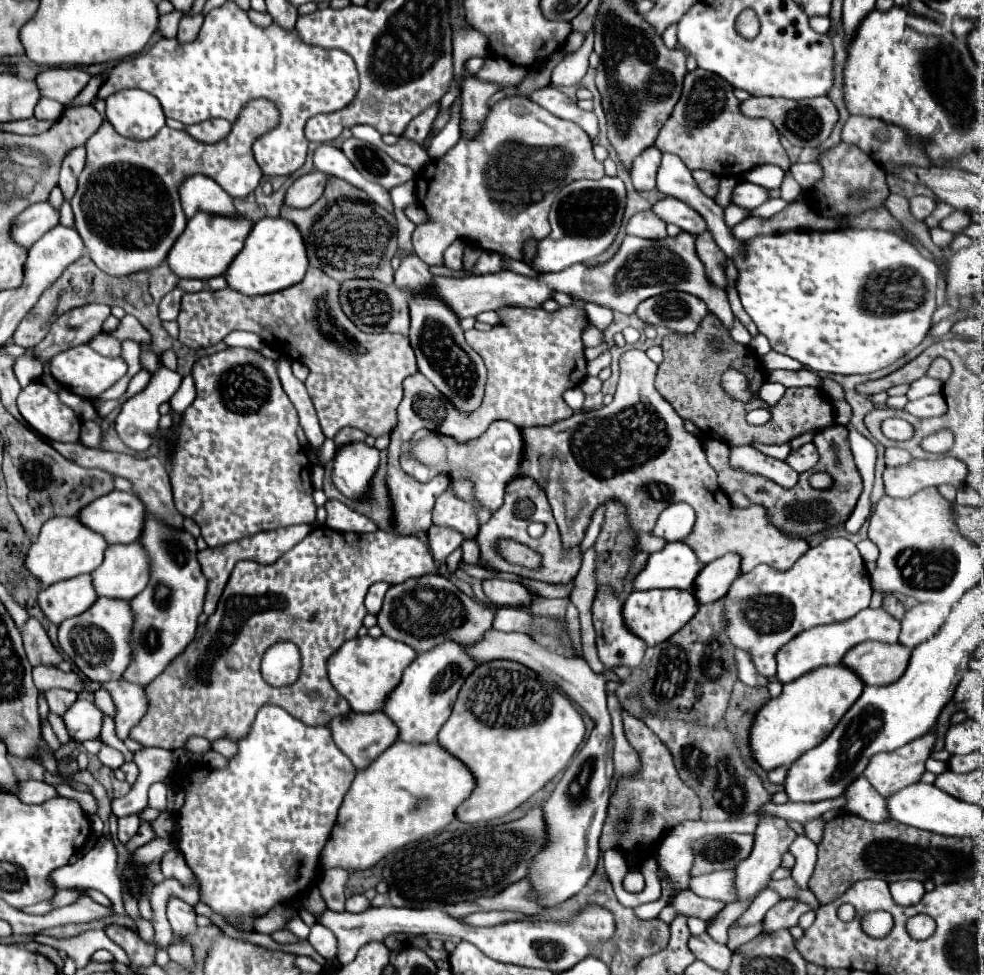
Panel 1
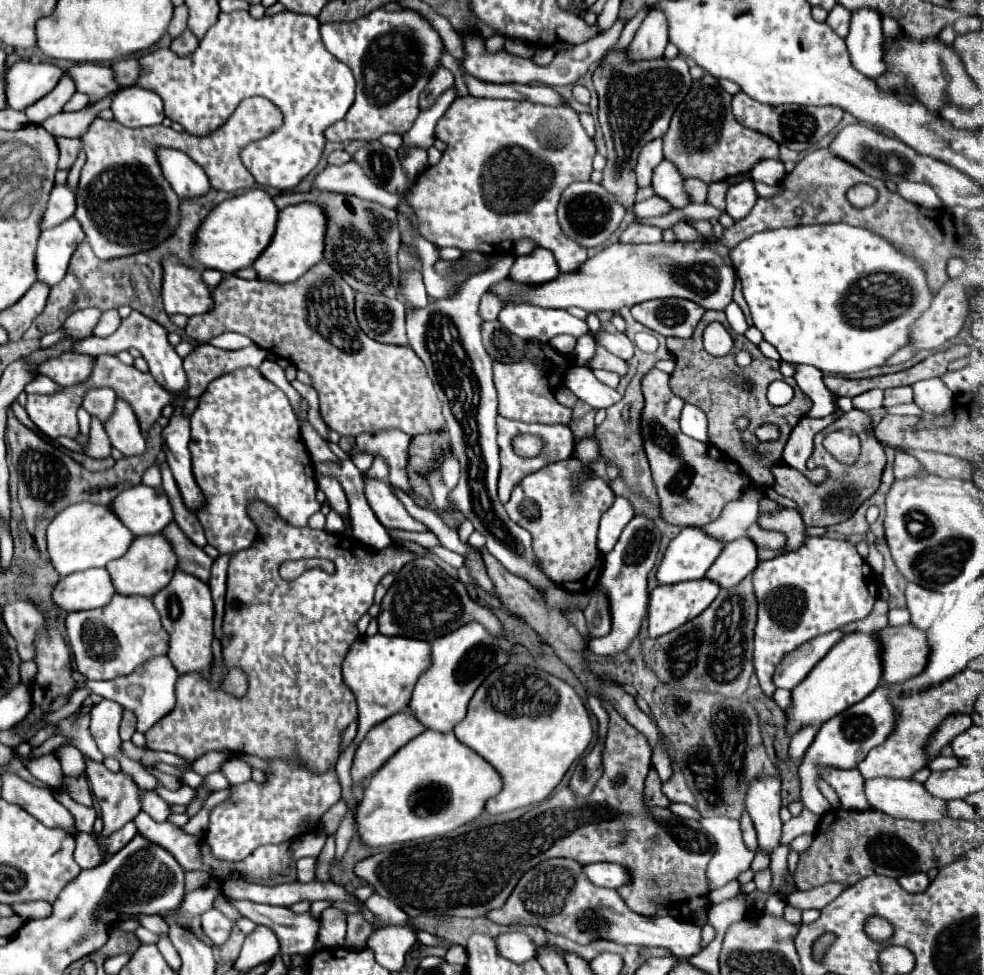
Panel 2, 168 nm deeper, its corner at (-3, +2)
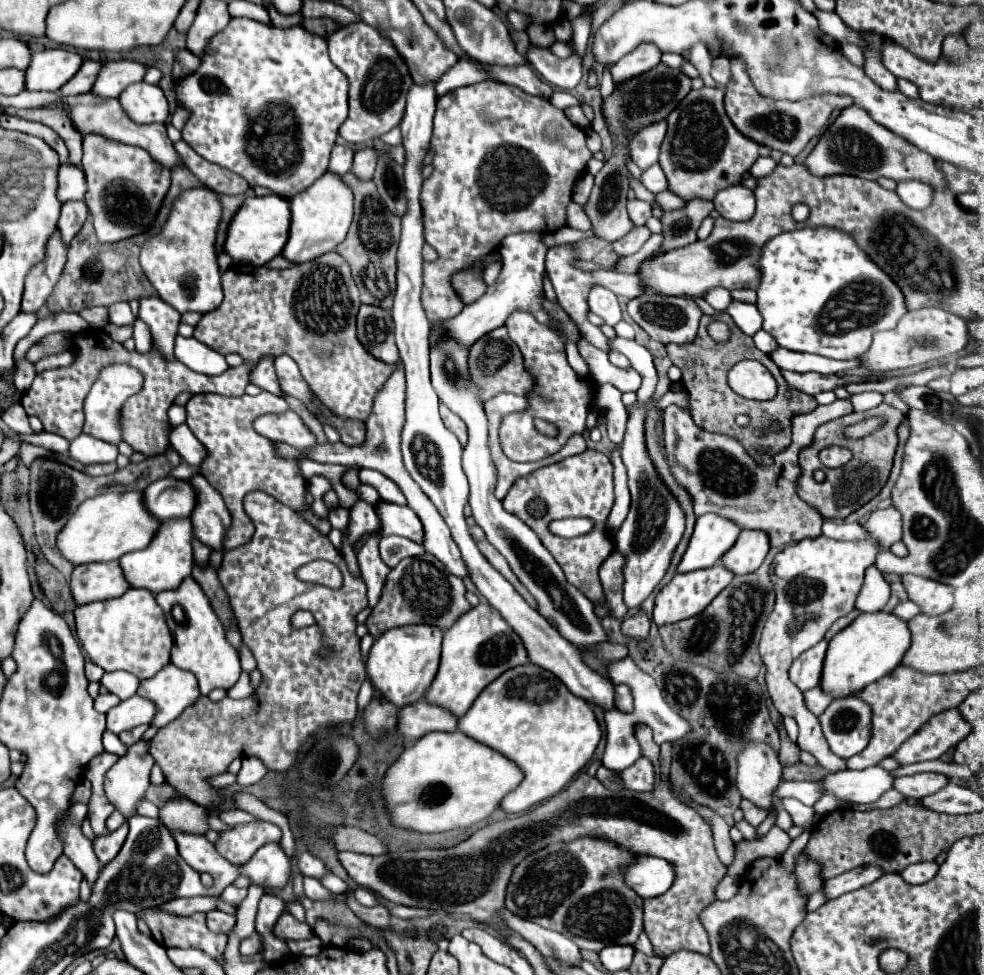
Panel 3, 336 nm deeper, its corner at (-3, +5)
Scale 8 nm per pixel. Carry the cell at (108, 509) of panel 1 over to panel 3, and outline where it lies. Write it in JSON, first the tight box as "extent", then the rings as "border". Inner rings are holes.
{"extent":[142,478,196,522],"border":[[[162,478],[142,490],[146,510],[160,522],[188,518],[196,506],[196,494],[184,480]]]}

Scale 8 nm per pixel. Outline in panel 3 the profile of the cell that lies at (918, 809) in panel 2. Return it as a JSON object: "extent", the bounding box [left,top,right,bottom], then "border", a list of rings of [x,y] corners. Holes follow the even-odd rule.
{"extent":[814,766,894,814],"border":[[[872,766],[866,770],[844,770],[824,776],[826,794],[814,804],[818,814],[832,812],[840,806],[840,800],[850,800],[858,804],[872,804],[884,792],[894,788],[894,776],[880,768]]]}

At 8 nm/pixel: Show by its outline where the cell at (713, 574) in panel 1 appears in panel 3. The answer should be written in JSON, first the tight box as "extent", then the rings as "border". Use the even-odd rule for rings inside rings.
{"extent":[722,530,768,574],"border":[[[742,530],[734,548],[722,556],[724,568],[728,568],[732,574],[750,574],[760,568],[764,556],[768,554],[768,536],[760,530]]]}

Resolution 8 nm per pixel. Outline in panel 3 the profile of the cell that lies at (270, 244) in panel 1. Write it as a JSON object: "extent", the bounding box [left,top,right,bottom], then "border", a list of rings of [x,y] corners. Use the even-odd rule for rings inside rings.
{"extent":[282,172,352,264],"border":[[[326,172],[310,188],[290,198],[290,232],[282,256],[294,264],[310,262],[330,250],[334,250],[344,238],[352,222],[352,190],[332,172]]]}

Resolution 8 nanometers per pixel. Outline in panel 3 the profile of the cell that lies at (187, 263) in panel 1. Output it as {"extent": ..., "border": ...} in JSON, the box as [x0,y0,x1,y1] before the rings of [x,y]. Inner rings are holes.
{"extent":[224,196,290,266],"border":[[[250,196],[232,216],[226,232],[224,254],[228,254],[238,264],[252,264],[264,266],[268,260],[278,256],[288,240],[288,226],[290,226],[290,208],[288,200],[282,196]]]}

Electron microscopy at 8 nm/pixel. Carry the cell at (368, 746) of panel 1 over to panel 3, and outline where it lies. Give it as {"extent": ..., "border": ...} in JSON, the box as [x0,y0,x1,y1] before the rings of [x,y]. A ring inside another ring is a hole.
{"extent":[396,700,458,740],"border":[[[418,700],[416,704],[410,704],[398,710],[396,732],[404,738],[418,740],[424,734],[434,730],[452,732],[456,730],[456,722],[458,720],[450,716],[450,712],[446,712],[444,708],[436,708],[424,700]]]}

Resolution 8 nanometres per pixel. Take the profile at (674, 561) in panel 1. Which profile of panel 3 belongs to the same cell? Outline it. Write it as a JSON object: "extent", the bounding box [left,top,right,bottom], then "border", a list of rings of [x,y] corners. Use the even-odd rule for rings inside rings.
{"extent":[678,514,740,572],"border":[[[704,514],[696,520],[690,544],[678,564],[678,572],[704,570],[714,566],[736,542],[740,528],[722,516]]]}

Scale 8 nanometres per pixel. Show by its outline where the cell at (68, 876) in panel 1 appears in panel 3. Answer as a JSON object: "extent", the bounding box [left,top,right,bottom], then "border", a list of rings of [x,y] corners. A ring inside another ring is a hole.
{"extent":[104,740,154,818],"border":[[[146,740],[136,742],[126,756],[122,756],[104,776],[104,792],[116,812],[124,818],[136,814],[136,806],[150,788],[150,768],[154,760],[150,758]]]}

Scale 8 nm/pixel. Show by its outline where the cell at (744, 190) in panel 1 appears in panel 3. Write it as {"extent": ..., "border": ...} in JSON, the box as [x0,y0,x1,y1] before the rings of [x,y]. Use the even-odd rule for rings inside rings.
{"extent":[714,184,756,220],"border":[[[742,184],[730,186],[714,196],[714,206],[726,220],[748,220],[756,210],[754,192]]]}

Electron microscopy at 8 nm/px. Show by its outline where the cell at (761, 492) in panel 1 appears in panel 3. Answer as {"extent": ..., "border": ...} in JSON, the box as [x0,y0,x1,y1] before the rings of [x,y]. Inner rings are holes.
{"extent":[796,404,904,520],"border":[[[880,404],[880,406],[876,406],[876,408],[868,410],[868,412],[852,412],[848,416],[842,416],[842,418],[836,418],[836,420],[830,420],[830,422],[822,424],[816,430],[814,444],[810,448],[804,448],[800,452],[800,458],[798,458],[798,466],[802,470],[800,478],[796,482],[798,496],[806,504],[816,508],[822,518],[828,518],[828,520],[844,520],[848,514],[852,514],[852,510],[858,510],[860,506],[870,502],[882,490],[882,486],[888,480],[888,474],[890,474],[890,468],[892,468],[892,460],[894,460],[894,452],[896,452],[896,444],[898,444],[896,430],[898,430],[902,418],[904,418],[904,414],[900,410],[896,410],[896,408],[888,406],[888,404]],[[872,416],[884,418],[884,424],[876,432],[872,432],[870,436],[864,436],[860,440],[846,440],[844,438],[844,434],[842,434],[844,426],[856,424],[856,422],[860,422],[864,418],[872,418]],[[828,446],[850,448],[852,460],[846,466],[836,468],[836,470],[830,470],[830,468],[822,466],[822,462],[818,460],[818,452],[822,448],[828,448]],[[814,470],[822,470],[826,474],[826,480],[824,482],[816,482],[812,478]]]}

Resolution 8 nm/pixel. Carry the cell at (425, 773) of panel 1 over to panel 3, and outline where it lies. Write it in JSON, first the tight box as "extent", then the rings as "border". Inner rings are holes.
{"extent":[380,730,522,834],"border":[[[454,730],[454,732],[430,732],[422,736],[412,748],[406,748],[402,756],[386,770],[380,790],[390,822],[394,826],[404,830],[434,834],[454,828],[466,828],[470,824],[488,818],[498,808],[500,800],[520,782],[522,782],[522,772],[514,762],[494,752],[492,748],[468,738],[466,734]]]}

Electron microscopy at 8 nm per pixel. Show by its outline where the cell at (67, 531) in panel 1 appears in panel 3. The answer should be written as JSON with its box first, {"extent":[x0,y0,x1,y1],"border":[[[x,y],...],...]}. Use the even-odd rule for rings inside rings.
{"extent":[56,492,160,566],"border":[[[124,492],[124,494],[98,494],[82,502],[74,516],[64,524],[62,532],[56,536],[56,548],[70,560],[74,566],[90,562],[110,562],[120,556],[142,550],[150,544],[160,522],[154,520],[142,506],[142,492]]]}

